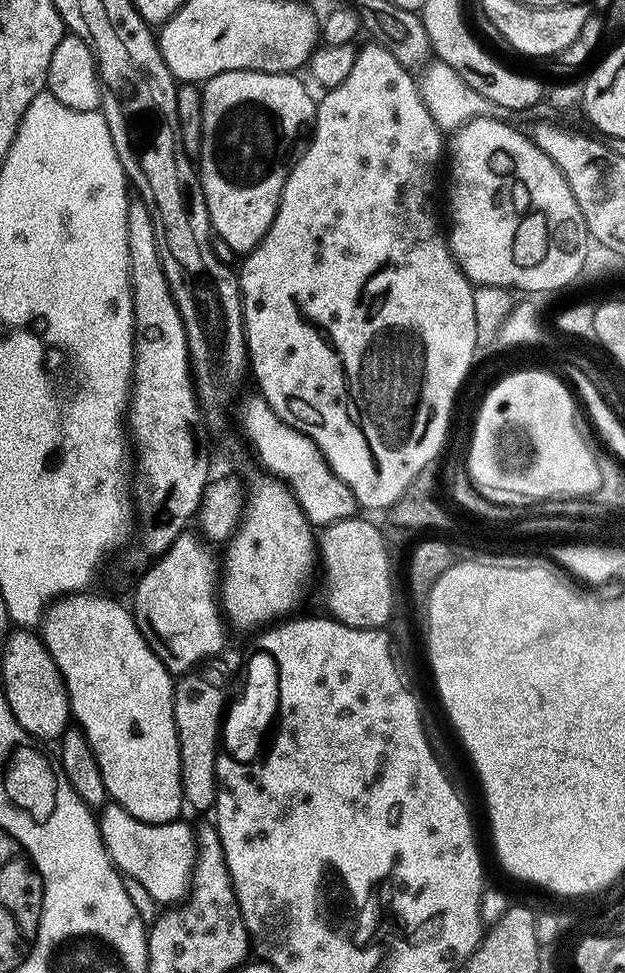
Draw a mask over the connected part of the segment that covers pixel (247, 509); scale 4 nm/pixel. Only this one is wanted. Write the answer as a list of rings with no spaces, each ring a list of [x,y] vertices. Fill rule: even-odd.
[[[260,474],[260,477],[258,477],[249,488],[246,488],[246,503],[240,517],[240,522],[237,524],[235,532],[232,533],[230,539],[227,541],[226,547],[228,547],[228,553],[225,554],[224,560],[222,556],[222,579],[218,584],[218,596],[222,601],[223,611],[227,613],[231,619],[233,616],[240,624],[261,623],[260,625],[263,625],[265,622],[272,622],[277,618],[287,617],[289,613],[291,613],[288,611],[299,602],[300,595],[303,594],[304,587],[307,586],[308,579],[312,576],[312,556],[314,560],[314,555],[318,550],[318,540],[315,535],[312,537],[312,532],[314,532],[313,525],[309,524],[306,517],[304,517],[304,512],[300,509],[300,504],[292,496],[292,492],[288,489],[288,486],[267,474]]]

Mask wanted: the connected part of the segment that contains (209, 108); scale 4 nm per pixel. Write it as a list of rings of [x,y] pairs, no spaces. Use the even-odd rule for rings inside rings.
[[[230,70],[203,85],[198,175],[212,231],[233,254],[253,252],[266,238],[296,157],[316,122],[317,101],[291,72]]]

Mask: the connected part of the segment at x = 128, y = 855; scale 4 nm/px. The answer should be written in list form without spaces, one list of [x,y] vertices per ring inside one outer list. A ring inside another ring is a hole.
[[[115,802],[104,804],[98,812],[100,837],[108,857],[133,885],[144,888],[146,894],[150,894],[150,898],[160,906],[181,903],[192,887],[192,867],[196,864],[198,844],[192,841],[191,830],[180,823],[147,824],[135,820]]]

